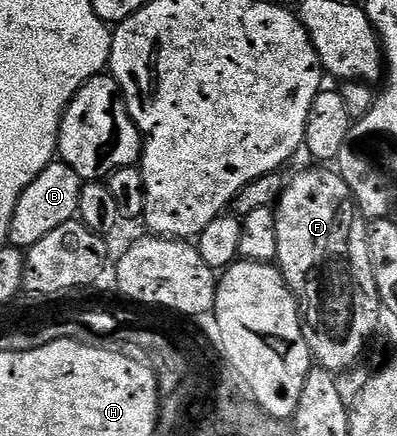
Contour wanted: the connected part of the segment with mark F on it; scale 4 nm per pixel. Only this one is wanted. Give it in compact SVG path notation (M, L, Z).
M315 168L319 170L303 170L295 179L288 181L283 187L283 194L280 195L273 209L275 211L275 223L277 224L277 265L283 278L287 282L287 287L291 289L291 294L299 306L299 313L303 319L303 335L311 349L312 359L318 365L324 366L326 370L340 372L347 370L350 366L355 366L359 362L359 357L367 350L367 341L375 334L375 329L379 326L379 310L381 314L381 303L379 301L379 289L375 279L375 269L371 259L371 249L369 248L368 219L359 213L359 207L355 205L355 197L351 194L351 189L345 184L345 180L340 174L331 168Z

